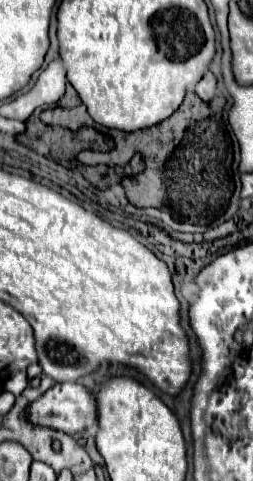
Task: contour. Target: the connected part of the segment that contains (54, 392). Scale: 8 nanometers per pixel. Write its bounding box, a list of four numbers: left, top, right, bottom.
[29,382,97,434]

